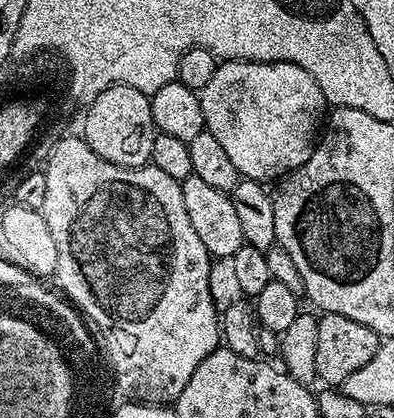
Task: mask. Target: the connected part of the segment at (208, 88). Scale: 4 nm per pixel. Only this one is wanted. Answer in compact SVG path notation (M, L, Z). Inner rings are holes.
M225 60L217 63L214 78L210 78L199 93L206 131L218 138L222 150L226 150L230 162L238 166L245 180L279 181L295 168L301 168L318 143L318 133L326 116L326 101L318 82L314 82L302 66L290 62L259 64L249 60Z

